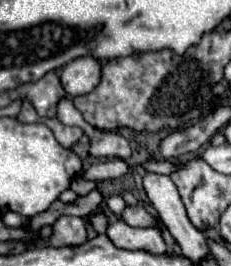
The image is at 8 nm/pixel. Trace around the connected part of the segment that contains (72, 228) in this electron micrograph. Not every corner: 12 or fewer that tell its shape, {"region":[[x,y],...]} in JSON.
{"region":[[61,216],[49,246],[77,246],[87,240],[83,218]]}

